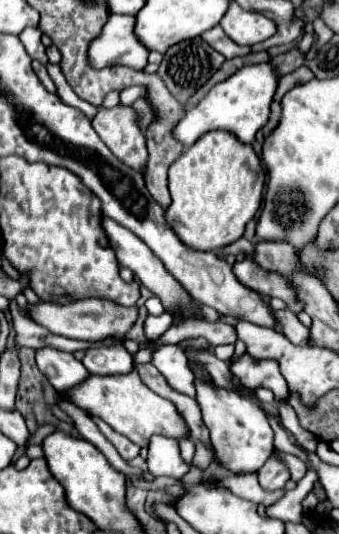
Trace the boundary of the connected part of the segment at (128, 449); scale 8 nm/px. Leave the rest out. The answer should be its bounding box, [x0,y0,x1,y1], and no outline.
[91,416,139,460]

